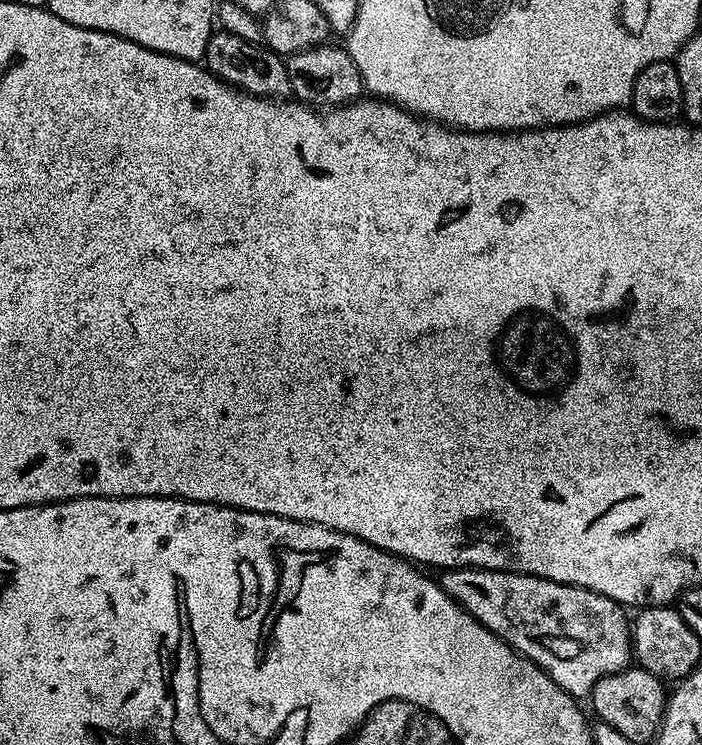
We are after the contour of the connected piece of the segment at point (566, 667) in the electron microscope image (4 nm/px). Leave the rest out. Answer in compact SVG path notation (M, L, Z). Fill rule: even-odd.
M453 568L438 583L446 595L462 605L482 626L501 636L510 647L533 660L562 690L577 698L587 697L602 678L623 672L633 659L630 616L625 605L589 588L559 584L521 572L495 572L489 568Z

